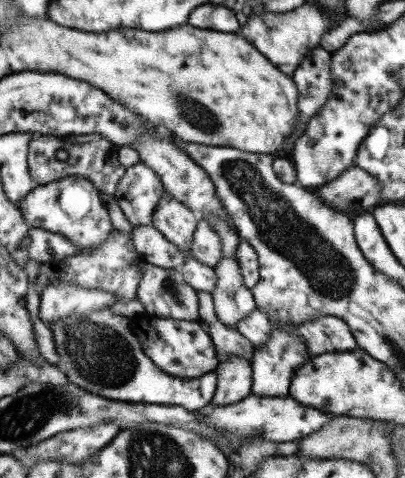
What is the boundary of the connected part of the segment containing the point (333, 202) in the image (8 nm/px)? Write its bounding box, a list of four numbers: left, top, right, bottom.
[315,165,381,209]

